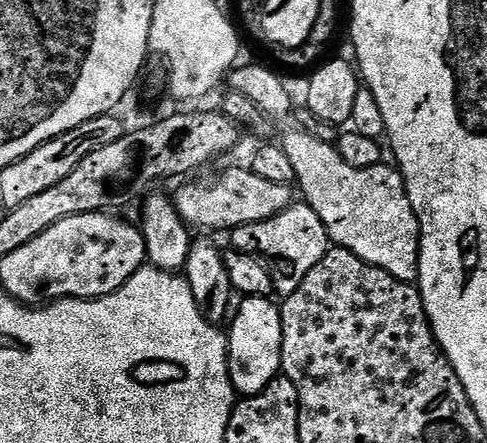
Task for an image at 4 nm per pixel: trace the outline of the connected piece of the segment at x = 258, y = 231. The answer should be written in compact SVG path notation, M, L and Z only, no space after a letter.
M291 204L284 212L280 212L275 218L270 218L266 222L237 226L232 232L232 238L234 238L233 249L261 258L266 263L274 281L275 291L282 296L296 292L304 276L308 276L308 272L312 272L312 268L316 268L316 264L320 264L320 260L324 260L324 256L332 249L330 235L326 233L320 216L316 216L314 209L305 204Z

